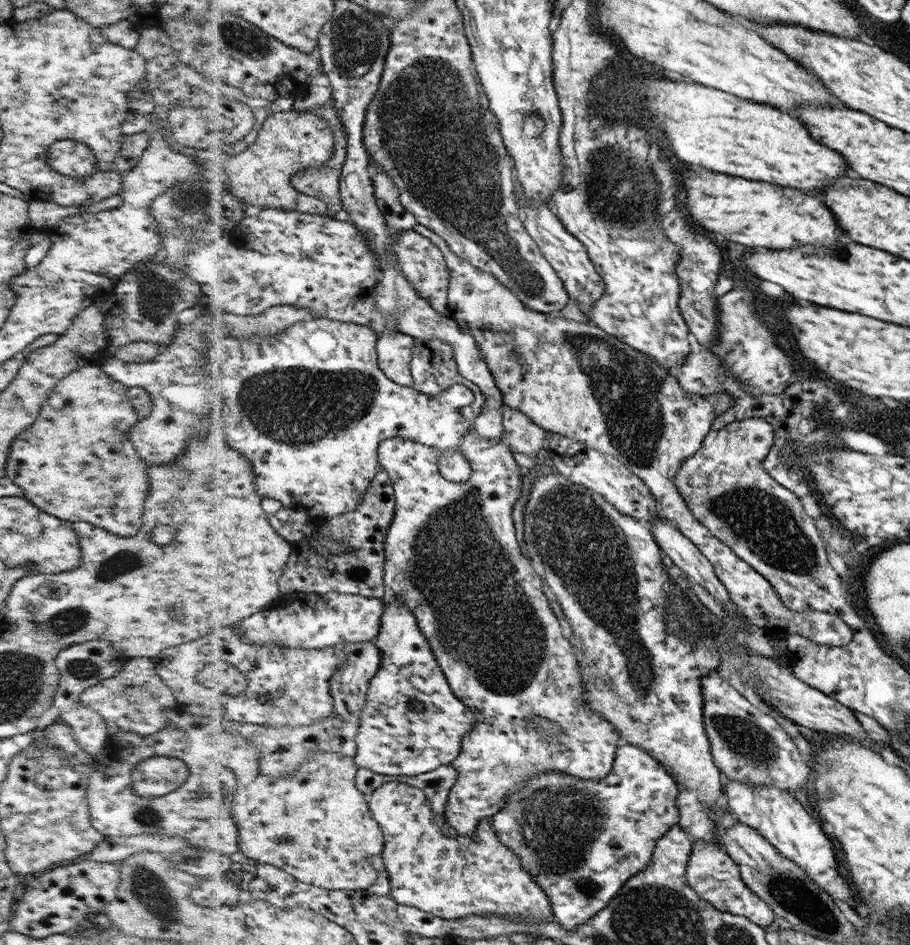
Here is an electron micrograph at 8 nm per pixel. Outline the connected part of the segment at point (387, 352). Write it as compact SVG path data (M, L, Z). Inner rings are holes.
M386 330L378 340L378 364L384 372L400 385L414 387L412 370L413 350L416 337Z

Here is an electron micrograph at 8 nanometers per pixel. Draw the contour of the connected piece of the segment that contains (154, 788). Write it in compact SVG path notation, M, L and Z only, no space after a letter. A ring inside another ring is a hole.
M150 757L133 770L133 789L139 796L153 798L176 790L186 778L186 764L174 757Z

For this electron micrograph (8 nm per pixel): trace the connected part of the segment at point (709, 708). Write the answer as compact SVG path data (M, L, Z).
M706 675L701 678L700 688L711 754L724 779L736 779L749 785L772 785L787 790L788 793L808 784L813 770L802 760L797 744L790 740L790 736L772 715L762 714L722 678L710 678Z

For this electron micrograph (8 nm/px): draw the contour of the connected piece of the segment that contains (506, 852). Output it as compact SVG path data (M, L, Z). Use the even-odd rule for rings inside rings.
M390 781L389 783L383 784L378 790L375 790L369 796L369 802L371 803L371 809L375 815L375 819L383 826L387 845L385 846L384 852L381 856L385 859L387 863L388 870L391 872L392 886L390 896L397 900L400 904L406 906L413 906L414 908L419 908L420 910L425 910L426 912L432 912L436 916L441 916L442 918L447 918L448 920L453 920L453 918L462 918L464 916L469 916L469 914L488 914L493 912L493 914L499 914L499 916L507 916L511 920L517 920L517 918L523 918L523 920L551 920L552 919L552 907L550 898L536 883L535 878L531 877L531 874L527 870L523 869L520 865L520 856L515 854L515 851L508 848L505 843L499 840L499 835L495 833L493 824L491 824L490 818L483 818L478 821L475 837L467 837L466 835L461 835L460 831L452 826L449 821L445 821L445 818L434 808L431 799L421 788L410 786L410 784Z

